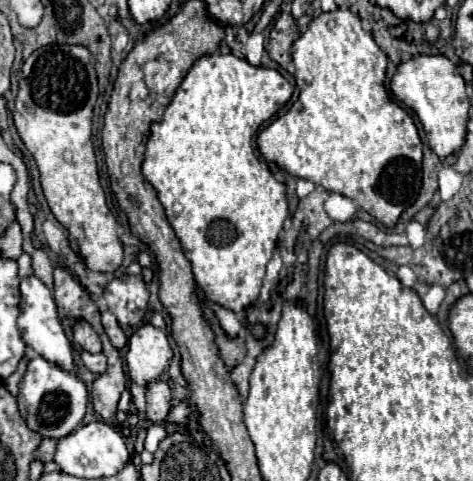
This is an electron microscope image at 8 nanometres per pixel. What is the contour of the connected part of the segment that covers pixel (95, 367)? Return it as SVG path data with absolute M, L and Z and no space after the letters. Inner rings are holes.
M80 352L80 358L84 362L84 366L92 372L92 374L104 374L106 372L106 356L104 354L90 354L90 352Z

